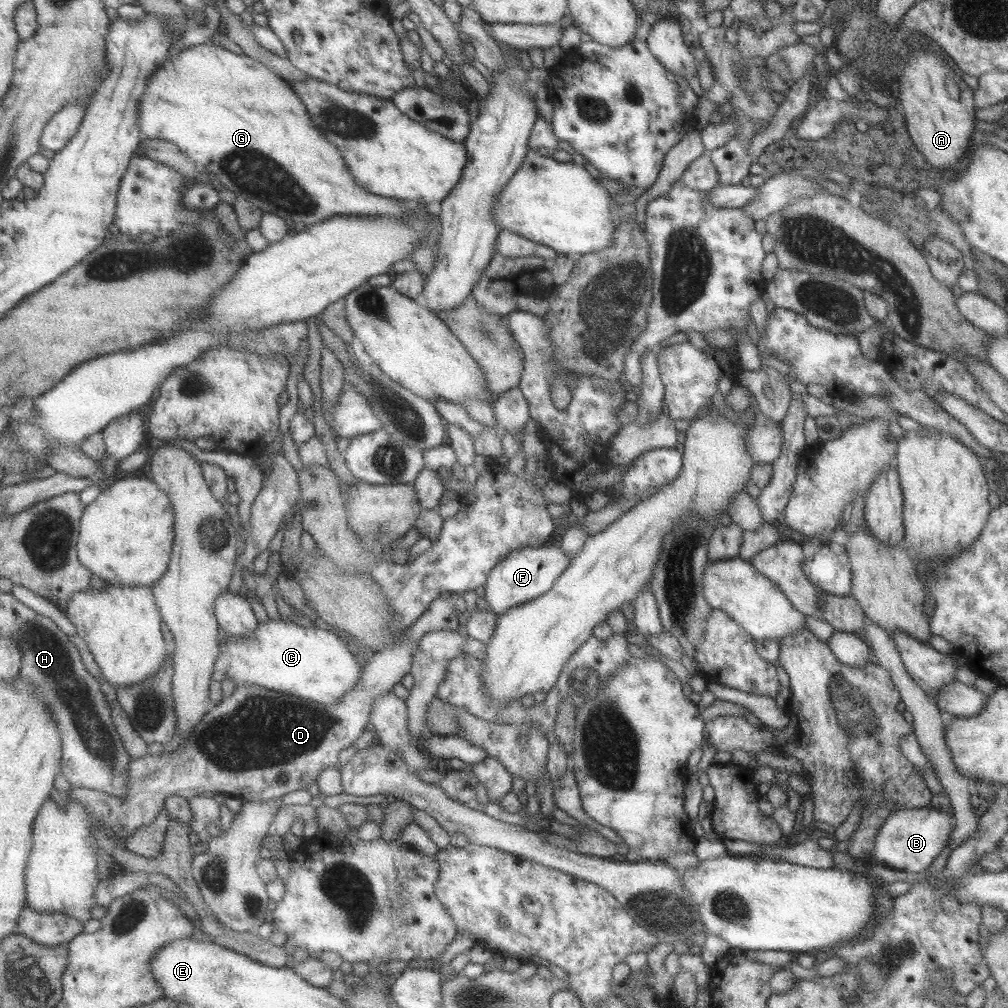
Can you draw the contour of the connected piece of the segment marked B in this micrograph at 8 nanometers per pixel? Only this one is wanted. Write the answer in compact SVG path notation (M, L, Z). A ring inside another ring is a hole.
M903 808L893 811L879 827L869 858L896 871L923 873L948 845L952 826L952 816L937 808Z

